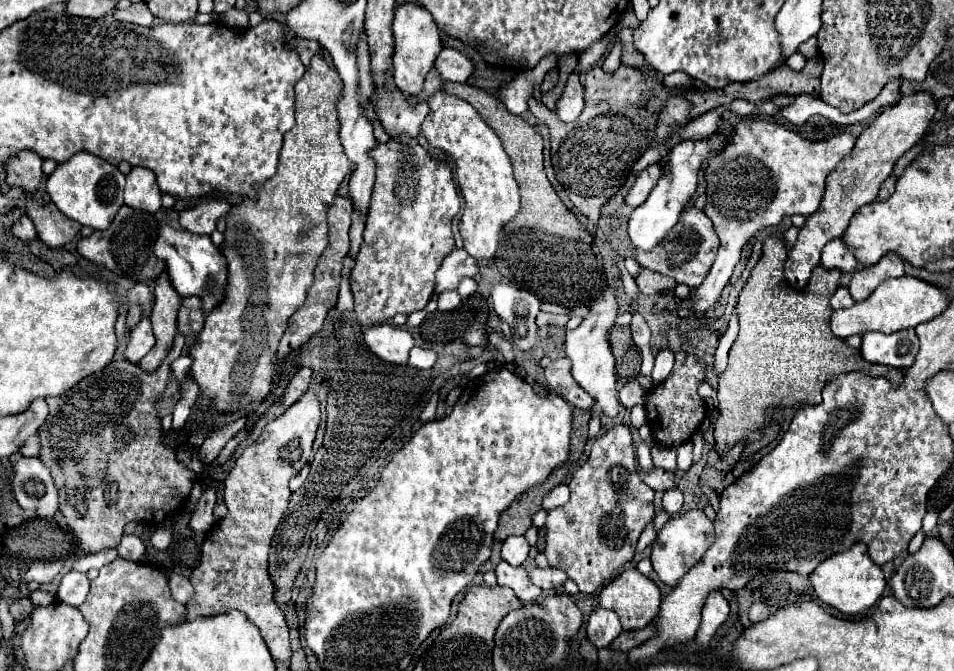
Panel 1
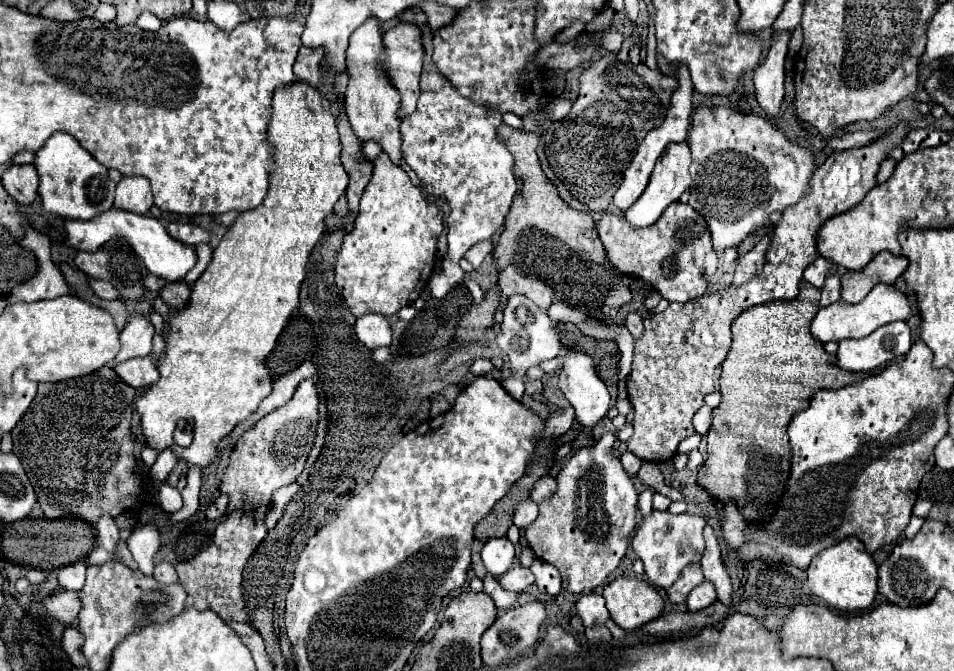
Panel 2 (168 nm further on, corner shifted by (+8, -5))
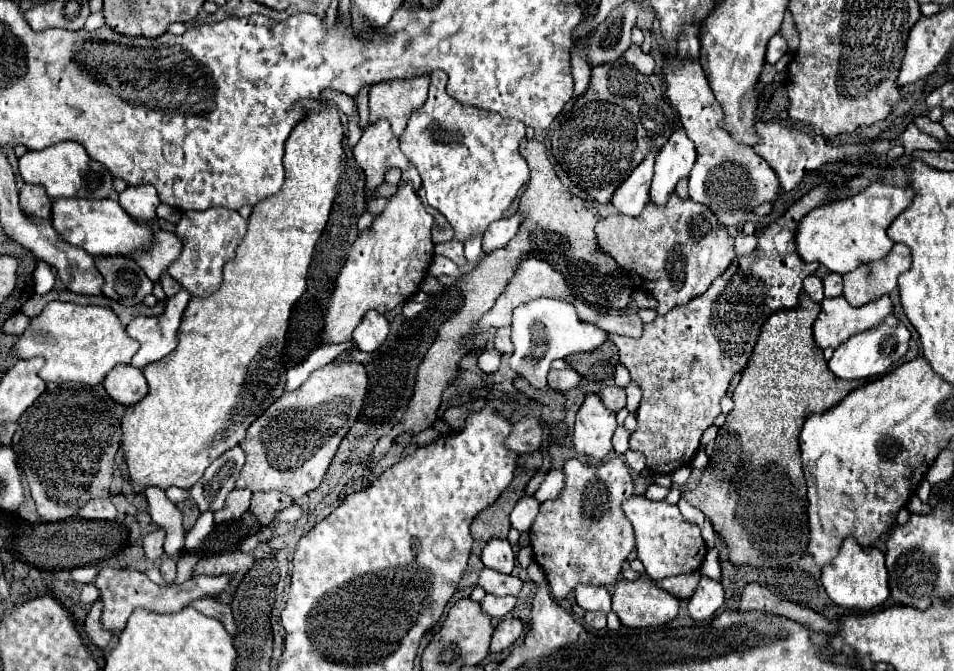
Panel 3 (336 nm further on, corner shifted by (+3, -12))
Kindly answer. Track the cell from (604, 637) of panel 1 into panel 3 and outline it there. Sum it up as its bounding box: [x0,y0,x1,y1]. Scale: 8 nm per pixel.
[575,585,611,613]

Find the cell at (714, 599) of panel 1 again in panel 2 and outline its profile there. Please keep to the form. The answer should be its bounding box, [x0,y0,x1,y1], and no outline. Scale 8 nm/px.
[686,582,716,612]

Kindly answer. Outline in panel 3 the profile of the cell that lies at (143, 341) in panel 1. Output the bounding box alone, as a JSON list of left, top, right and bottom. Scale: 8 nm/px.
[127,289,191,369]

